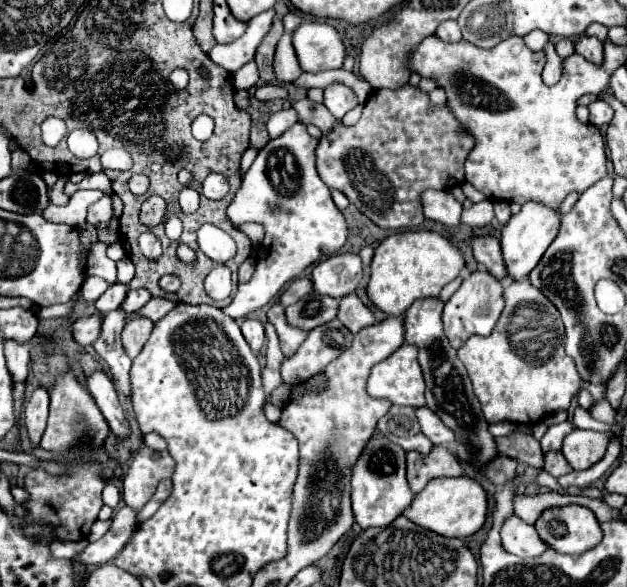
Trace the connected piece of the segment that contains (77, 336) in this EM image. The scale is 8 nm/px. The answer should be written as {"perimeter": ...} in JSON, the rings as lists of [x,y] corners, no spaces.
{"perimeter":[[[89,315],[89,317],[81,317],[77,321],[71,323],[71,331],[73,331],[73,339],[77,345],[87,347],[95,341],[97,333],[99,333],[99,315]]]}

